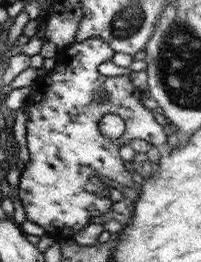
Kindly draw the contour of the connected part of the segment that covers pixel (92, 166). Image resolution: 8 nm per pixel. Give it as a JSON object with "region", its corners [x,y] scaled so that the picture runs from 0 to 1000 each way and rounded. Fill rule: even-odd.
{"region":[[[498,145],[383,156],[299,191],[274,221],[279,256],[169,309],[149,370],[124,393],[144,435],[129,534],[149,603],[124,634],[129,649],[100,668],[95,752],[124,794],[134,840],[214,866],[279,924],[358,912],[373,889],[433,866],[463,828],[493,828],[552,798],[552,756],[423,725],[438,683],[512,668],[567,691],[592,718],[662,706],[662,676],[592,595],[602,553],[642,550],[662,531],[711,531],[771,561],[831,542],[836,519],[811,481],[771,462],[756,424],[701,389],[711,359],[667,328],[647,286],[522,290],[493,275],[493,248],[552,237],[567,210],[572,198],[547,172]],[[532,431],[572,431],[622,477],[622,504],[592,527],[547,534],[493,508],[483,469]]]}

